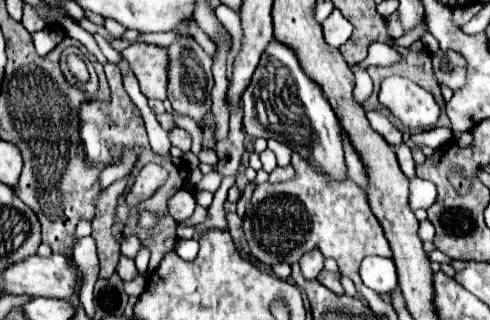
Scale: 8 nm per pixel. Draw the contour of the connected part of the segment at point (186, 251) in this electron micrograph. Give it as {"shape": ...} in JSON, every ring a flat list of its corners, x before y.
{"shape":[[196,238,189,240,178,239,174,249,182,259,186,261,193,261,199,250,199,243]]}

